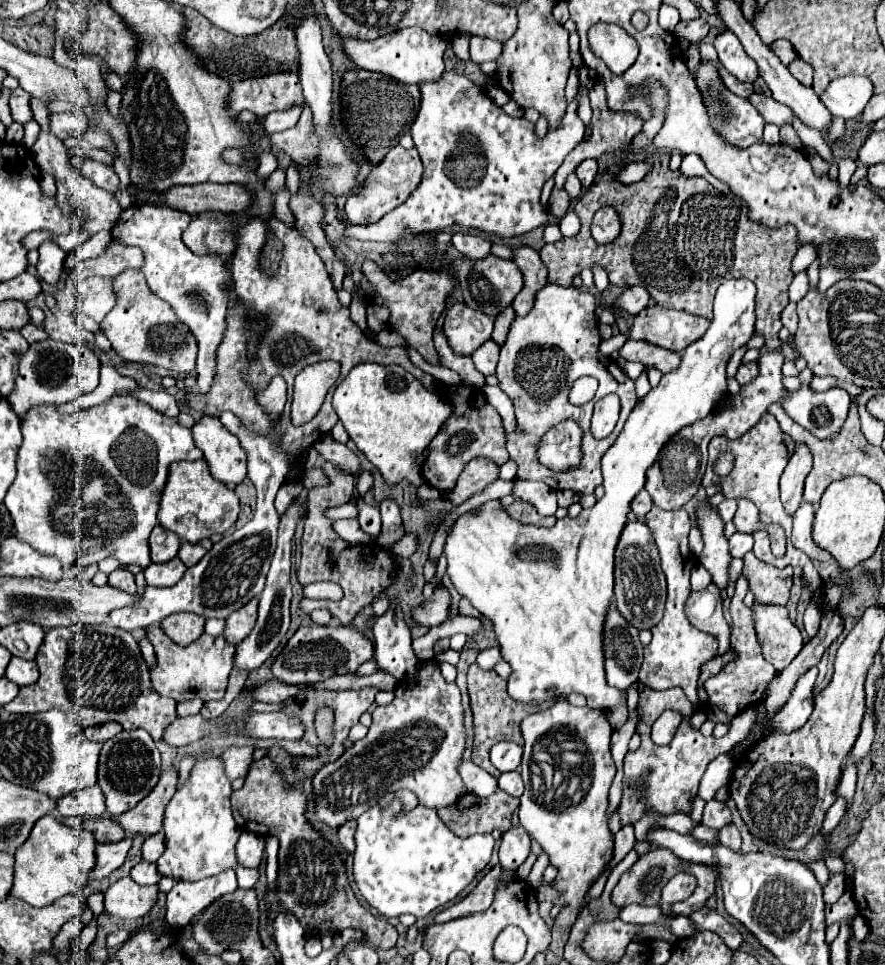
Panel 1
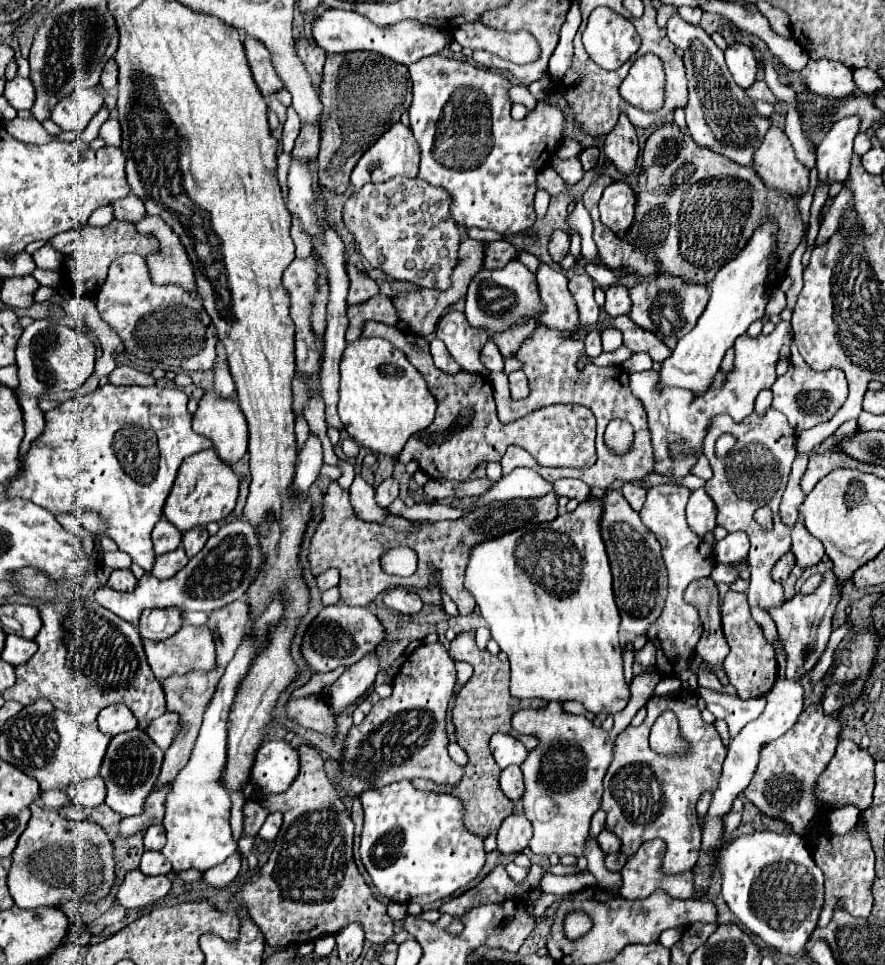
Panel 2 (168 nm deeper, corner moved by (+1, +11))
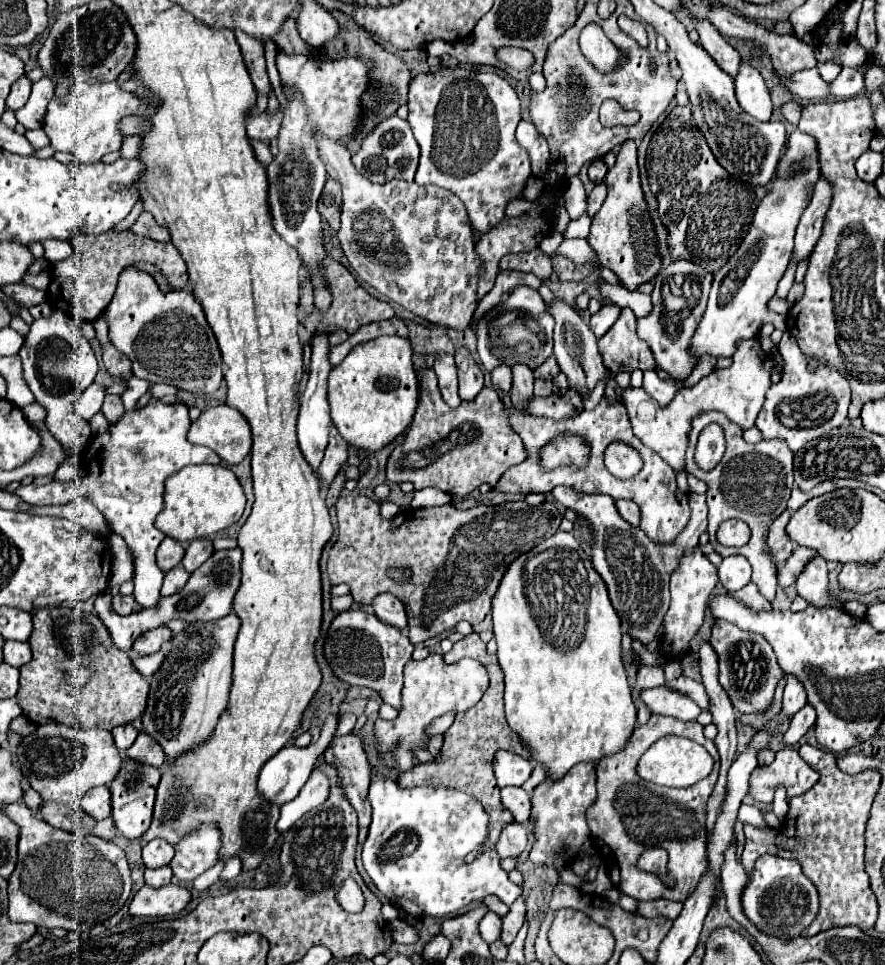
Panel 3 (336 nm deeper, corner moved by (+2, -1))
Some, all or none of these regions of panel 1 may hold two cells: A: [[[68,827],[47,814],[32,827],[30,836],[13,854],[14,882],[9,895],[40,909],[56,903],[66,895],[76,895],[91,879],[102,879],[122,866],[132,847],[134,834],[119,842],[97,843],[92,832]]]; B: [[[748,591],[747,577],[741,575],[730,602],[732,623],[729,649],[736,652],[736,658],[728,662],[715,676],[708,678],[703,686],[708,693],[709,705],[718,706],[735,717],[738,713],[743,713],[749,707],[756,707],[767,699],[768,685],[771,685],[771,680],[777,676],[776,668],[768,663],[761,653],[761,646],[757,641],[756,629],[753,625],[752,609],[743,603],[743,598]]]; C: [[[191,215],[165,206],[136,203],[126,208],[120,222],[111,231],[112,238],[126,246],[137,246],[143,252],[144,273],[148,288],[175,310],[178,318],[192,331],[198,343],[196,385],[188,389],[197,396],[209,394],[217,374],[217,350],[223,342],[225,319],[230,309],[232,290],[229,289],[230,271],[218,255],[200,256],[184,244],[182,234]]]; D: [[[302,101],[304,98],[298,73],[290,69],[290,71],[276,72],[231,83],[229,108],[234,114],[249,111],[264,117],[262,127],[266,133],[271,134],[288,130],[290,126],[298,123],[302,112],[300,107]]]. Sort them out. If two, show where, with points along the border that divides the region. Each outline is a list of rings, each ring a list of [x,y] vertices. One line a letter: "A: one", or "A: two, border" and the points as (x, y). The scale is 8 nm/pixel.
A: two, border (97, 843), (94, 848), (95, 866), (90, 872), (92, 878)
B: one
C: one
D: two, border (299, 105), (293, 105), (283, 110), (276, 109), (264, 117)

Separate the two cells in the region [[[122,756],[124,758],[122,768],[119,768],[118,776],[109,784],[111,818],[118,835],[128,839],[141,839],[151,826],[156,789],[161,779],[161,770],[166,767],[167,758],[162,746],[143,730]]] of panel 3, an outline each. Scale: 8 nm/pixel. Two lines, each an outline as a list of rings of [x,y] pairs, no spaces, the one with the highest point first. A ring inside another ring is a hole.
[[[143,730],[139,733],[137,739],[126,752],[122,753],[125,760],[134,760],[137,763],[143,763],[153,767],[166,767],[166,754],[162,750],[162,746],[156,740],[152,739]]]
[[[123,760],[118,776],[109,784],[111,791],[111,818],[118,835],[128,839],[141,839],[151,826],[153,808],[158,782],[161,779],[161,768],[137,763],[134,760]]]

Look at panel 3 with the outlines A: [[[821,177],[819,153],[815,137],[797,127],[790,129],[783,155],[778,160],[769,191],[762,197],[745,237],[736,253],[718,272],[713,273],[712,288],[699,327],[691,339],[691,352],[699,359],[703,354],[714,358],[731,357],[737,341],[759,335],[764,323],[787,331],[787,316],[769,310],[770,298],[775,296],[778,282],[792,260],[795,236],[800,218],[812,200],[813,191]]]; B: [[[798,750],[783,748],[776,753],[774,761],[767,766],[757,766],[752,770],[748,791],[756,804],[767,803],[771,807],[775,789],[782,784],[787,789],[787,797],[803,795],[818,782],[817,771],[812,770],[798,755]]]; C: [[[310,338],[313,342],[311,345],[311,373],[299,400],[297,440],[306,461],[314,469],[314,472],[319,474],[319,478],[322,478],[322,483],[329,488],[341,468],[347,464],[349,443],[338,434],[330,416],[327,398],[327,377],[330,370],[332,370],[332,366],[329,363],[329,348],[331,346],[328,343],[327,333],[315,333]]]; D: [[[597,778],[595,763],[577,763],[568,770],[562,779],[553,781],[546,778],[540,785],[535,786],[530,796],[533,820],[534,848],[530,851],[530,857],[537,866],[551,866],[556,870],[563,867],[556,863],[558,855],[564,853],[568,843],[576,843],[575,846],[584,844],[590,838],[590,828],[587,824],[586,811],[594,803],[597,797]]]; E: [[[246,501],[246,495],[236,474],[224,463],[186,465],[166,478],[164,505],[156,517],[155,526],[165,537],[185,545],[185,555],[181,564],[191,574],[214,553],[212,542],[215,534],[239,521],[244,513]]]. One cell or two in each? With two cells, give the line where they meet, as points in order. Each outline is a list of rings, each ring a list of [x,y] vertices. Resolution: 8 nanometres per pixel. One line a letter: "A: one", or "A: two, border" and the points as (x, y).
A: one
B: one
C: two, border (332, 425), (324, 454), (317, 469), (318, 472)
D: one
E: two, border (213, 537), (203, 536), (189, 541), (185, 545)

